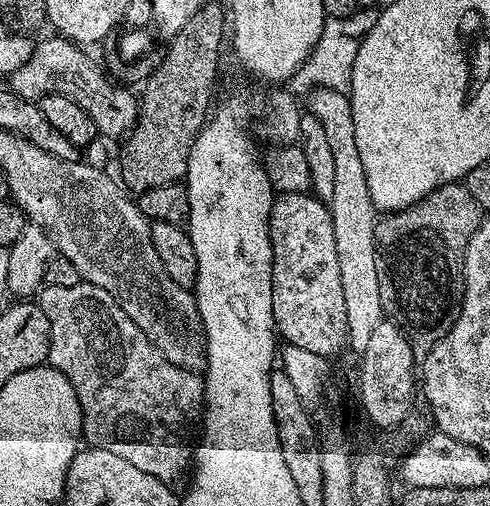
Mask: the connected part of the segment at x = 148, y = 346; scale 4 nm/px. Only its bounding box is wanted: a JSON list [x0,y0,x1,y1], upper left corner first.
[37,282,205,482]

